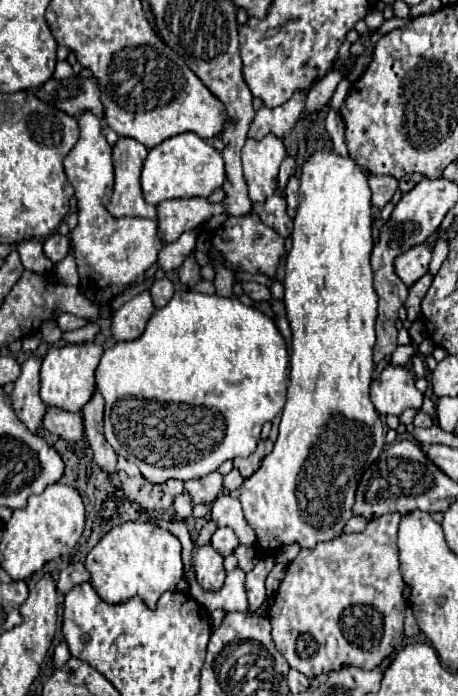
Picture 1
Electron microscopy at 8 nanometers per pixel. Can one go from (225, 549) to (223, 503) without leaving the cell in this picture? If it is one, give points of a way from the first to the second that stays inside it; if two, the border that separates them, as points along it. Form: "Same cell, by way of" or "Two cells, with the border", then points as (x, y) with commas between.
Two cells, with the border (216, 528), (224, 526), (231, 527), (231, 529), (233, 529), (233, 531), (237, 534), (240, 544)

